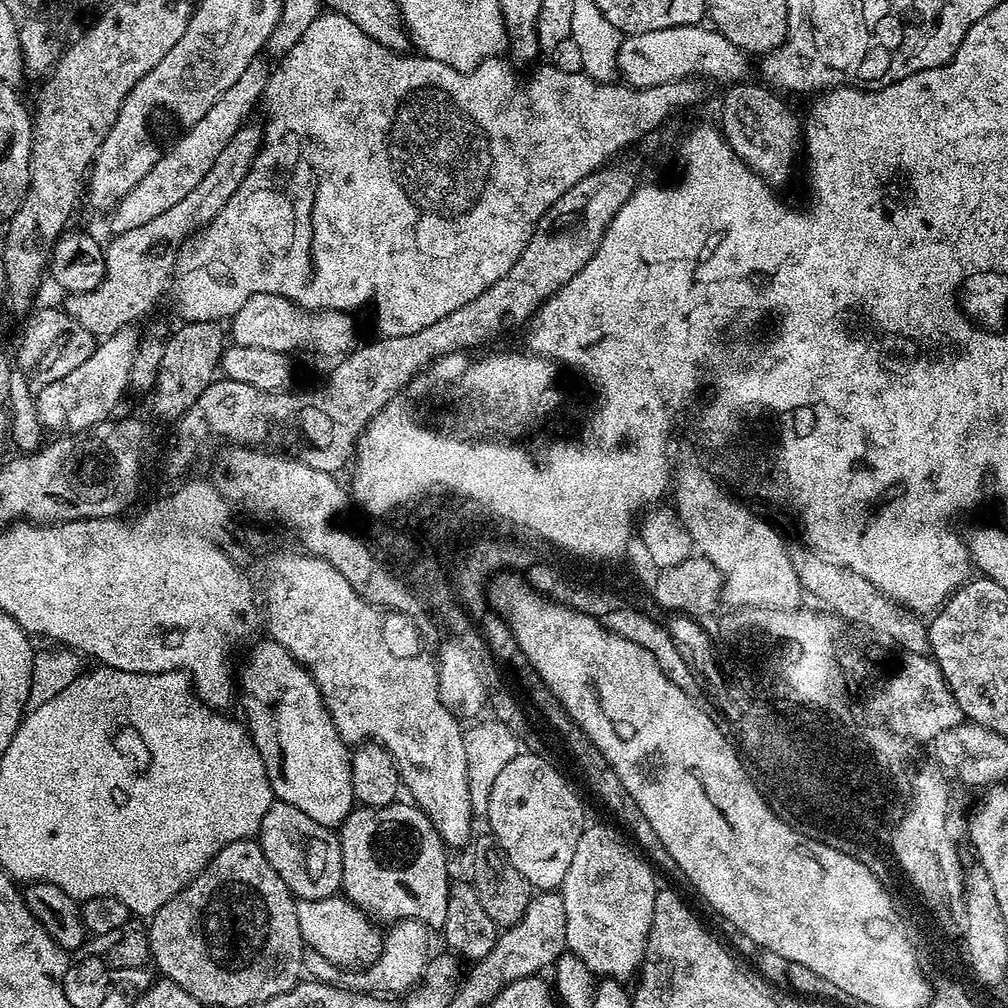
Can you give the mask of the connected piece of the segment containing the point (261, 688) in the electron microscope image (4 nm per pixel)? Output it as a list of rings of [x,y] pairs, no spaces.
[[[257,639],[247,649],[248,657],[245,658],[244,665],[238,668],[238,696],[239,699],[240,696],[244,699],[243,723],[258,754],[262,754],[273,797],[302,810],[307,817],[326,829],[339,829],[356,804],[350,745],[338,734],[338,726],[334,726],[334,718],[330,718],[330,710],[307,668],[299,664],[290,650],[286,650],[286,646],[282,646],[277,640],[263,639]]]

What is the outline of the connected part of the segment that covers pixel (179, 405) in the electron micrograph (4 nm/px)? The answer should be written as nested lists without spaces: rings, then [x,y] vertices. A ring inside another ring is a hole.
[[[191,320],[181,323],[180,328],[168,336],[164,343],[162,364],[158,379],[150,393],[152,412],[160,420],[175,422],[188,412],[201,397],[206,386],[216,378],[221,354],[226,347],[226,332],[217,321]]]

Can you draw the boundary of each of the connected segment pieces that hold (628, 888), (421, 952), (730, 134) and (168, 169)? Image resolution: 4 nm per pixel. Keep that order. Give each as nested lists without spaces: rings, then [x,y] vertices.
[[[602,825],[585,827],[582,838],[578,838],[578,850],[566,878],[558,889],[566,906],[567,951],[577,955],[597,977],[628,982],[639,973],[644,963],[644,951],[654,918],[654,898],[658,891],[653,865],[643,855],[631,852],[614,833]]]
[[[416,919],[395,921],[385,933],[380,955],[367,968],[338,969],[338,978],[330,980],[328,985],[335,989],[346,990],[360,995],[398,994],[411,991],[419,983],[432,956],[430,950],[430,930],[428,926]]]
[[[736,82],[729,87],[732,89],[724,96],[718,127],[734,155],[757,172],[765,184],[779,186],[791,178],[796,155],[801,155],[802,124],[798,116],[796,120],[795,114],[775,96],[777,93],[771,87],[748,83]]]
[[[264,58],[252,60],[250,66],[246,66],[245,72],[238,77],[238,82],[234,82],[234,86],[230,86],[230,90],[226,90],[226,94],[222,94],[214,106],[210,106],[210,111],[199,122],[187,125],[185,132],[188,133],[178,137],[176,145],[169,152],[168,149],[161,151],[158,162],[150,166],[150,174],[146,174],[146,178],[142,178],[142,182],[138,182],[138,186],[134,186],[134,190],[130,190],[130,194],[120,200],[111,213],[111,231],[125,232],[134,226],[142,226],[150,222],[150,218],[158,218],[158,214],[170,210],[170,206],[175,206],[177,202],[182,202],[182,198],[186,198],[186,194],[190,194],[190,190],[194,190],[194,186],[198,186],[206,174],[210,174],[210,166],[214,166],[218,154],[226,150],[236,131],[243,128],[251,117],[248,115],[251,114],[252,107],[261,103],[269,75],[270,64]]]

